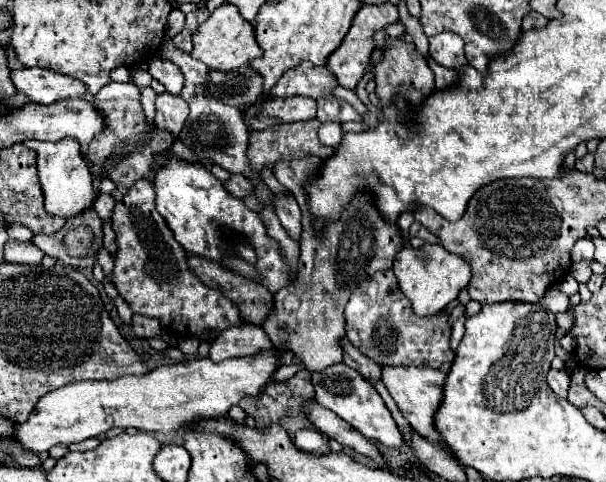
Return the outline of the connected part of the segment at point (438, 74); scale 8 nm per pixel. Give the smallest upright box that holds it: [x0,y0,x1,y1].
[429,60,459,90]

